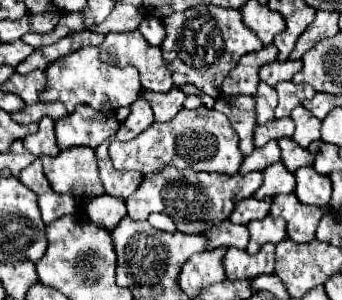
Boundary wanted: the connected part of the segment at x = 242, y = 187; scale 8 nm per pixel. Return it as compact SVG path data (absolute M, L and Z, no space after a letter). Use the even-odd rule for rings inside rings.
M172 165L166 169L144 177L140 189L126 199L128 215L134 221L144 221L150 213L164 213L174 219L178 231L182 233L206 233L210 225L218 225L228 219L236 201L250 197L262 185L262 173L254 171L246 177L242 175L222 175L222 173L198 173L194 169L178 171Z

